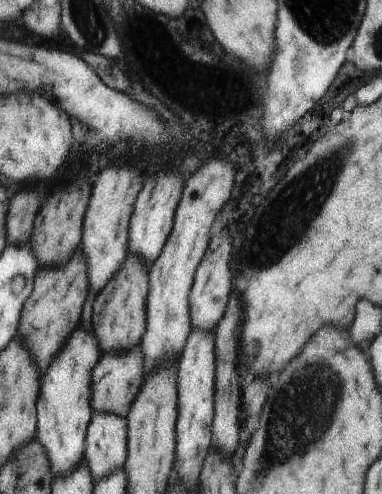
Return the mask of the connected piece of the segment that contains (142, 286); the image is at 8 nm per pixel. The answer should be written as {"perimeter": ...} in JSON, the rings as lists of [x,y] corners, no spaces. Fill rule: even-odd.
{"perimeter":[[[128,252],[128,258],[121,271],[94,296],[91,326],[102,354],[127,350],[140,344],[148,326],[149,271],[150,266],[147,266],[139,256]]]}

